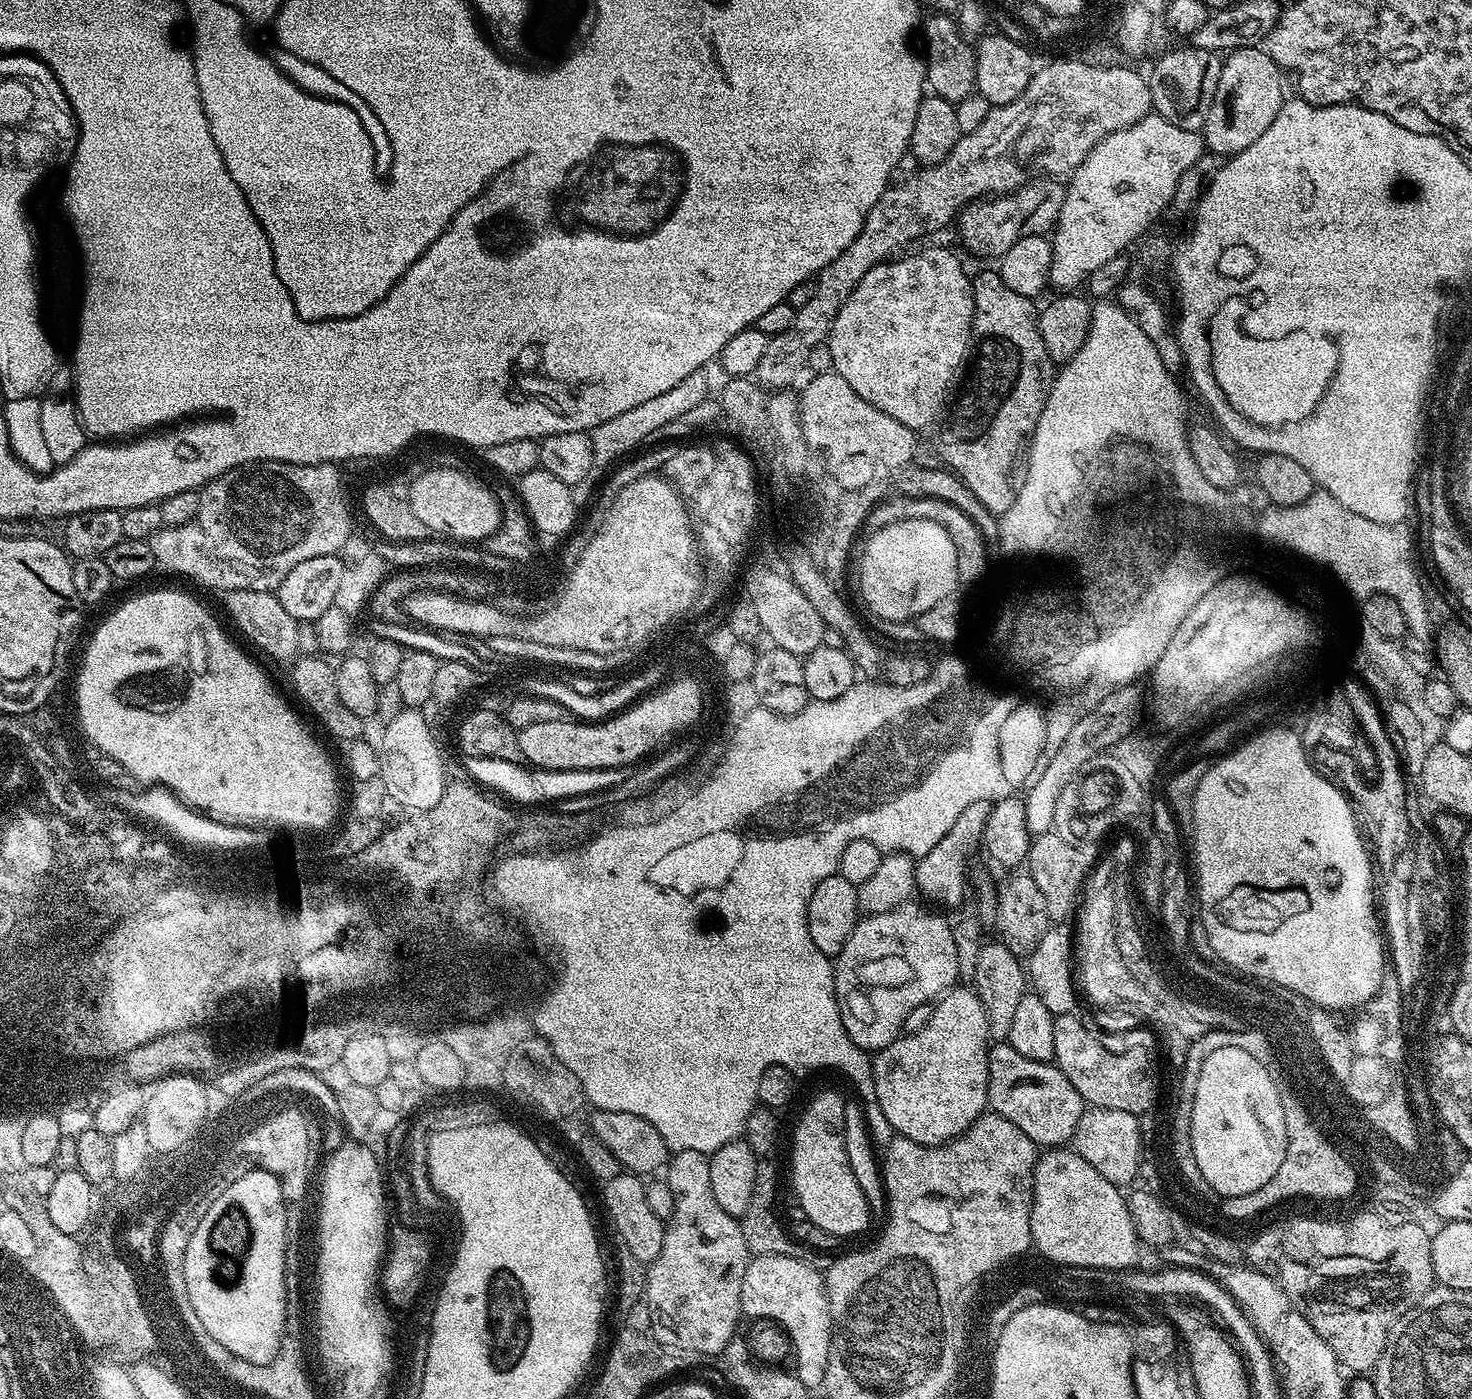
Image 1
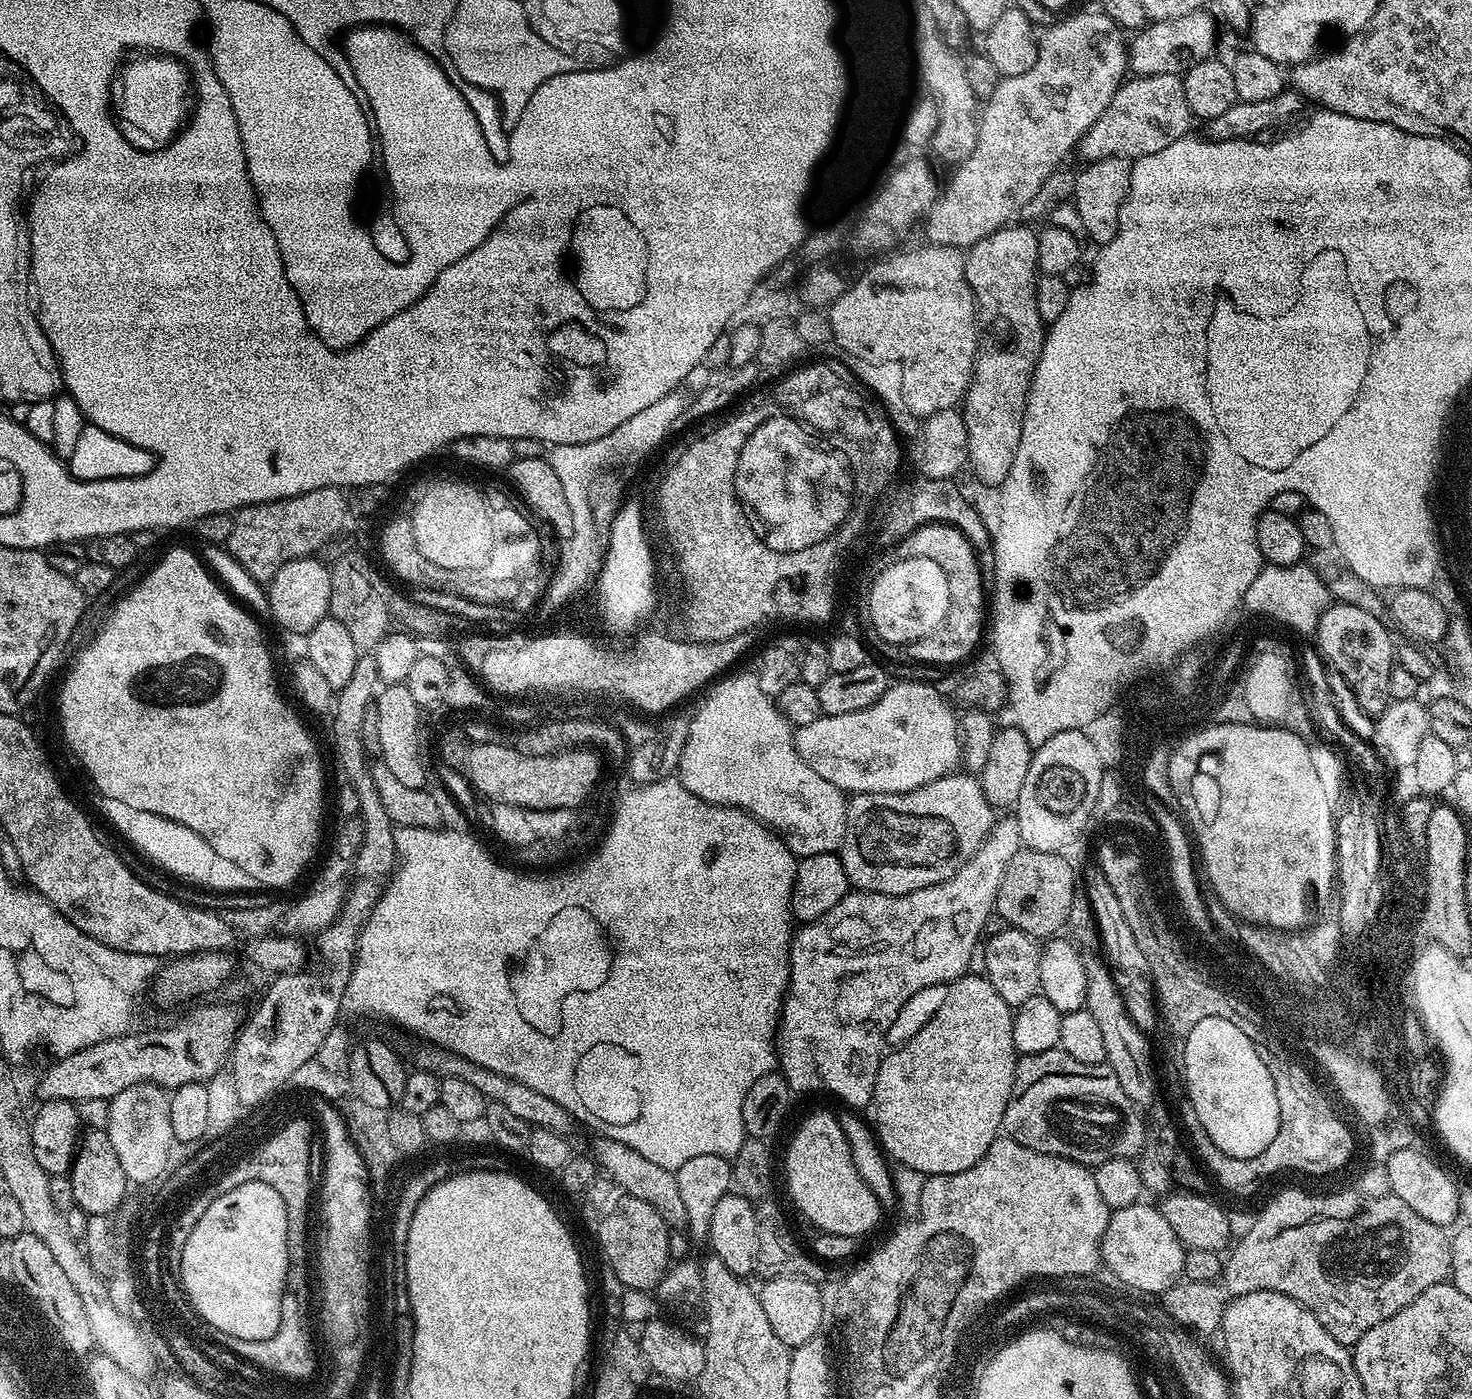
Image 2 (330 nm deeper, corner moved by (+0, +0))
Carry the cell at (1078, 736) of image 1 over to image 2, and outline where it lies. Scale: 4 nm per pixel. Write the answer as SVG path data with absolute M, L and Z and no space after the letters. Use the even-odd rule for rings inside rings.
M1015 815L1005 816L1005 820L993 823L984 845L950 878L901 896L849 891L823 920L803 925L793 935L788 995L778 1025L778 1068L793 1093L829 1092L845 1100L852 1110L871 1105L872 1087L886 1052L887 1032L902 1006L918 990L948 984L968 972L970 954L981 943L986 918L996 907L1002 874L1006 874L1014 854L1022 850Z

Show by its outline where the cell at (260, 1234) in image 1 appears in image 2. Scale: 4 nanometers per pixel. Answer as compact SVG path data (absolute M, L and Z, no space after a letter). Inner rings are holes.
M261 1181L246 1182L222 1194L198 1218L198 1226L190 1230L190 1238L186 1238L186 1246L181 1250L180 1281L189 1303L221 1336L236 1332L234 1338L264 1340L276 1328L276 1304L280 1304L280 1284L284 1281L286 1230L284 1199Z

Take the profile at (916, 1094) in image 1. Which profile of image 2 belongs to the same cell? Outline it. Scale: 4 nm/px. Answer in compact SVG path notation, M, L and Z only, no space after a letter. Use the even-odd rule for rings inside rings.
M965 974L959 980L951 981L948 984L946 998L943 999L942 1006L939 1007L938 1012L934 1014L934 1018L930 1019L930 1022L927 1022L926 1026L923 1026L922 1030L919 1030L918 1034L910 1038L909 1041L893 1047L881 1059L876 1081L872 1087L870 1112L876 1115L874 1132L883 1147L883 1151L893 1161L896 1159L895 1163L897 1165L923 1172L925 1177L958 1174L962 1170L970 1170L970 1166L978 1163L986 1154L988 1147L996 1141L996 1137L1001 1135L1006 1102L1012 1093L1012 1083L1016 1077L1016 1061L1018 1059L1018 1053L1014 1046L1014 1034L1012 1033L1013 1015L1013 1009L1009 1008L1006 1002L1002 1002L1002 997L999 996L998 990L994 990L994 986L990 986L987 976Z

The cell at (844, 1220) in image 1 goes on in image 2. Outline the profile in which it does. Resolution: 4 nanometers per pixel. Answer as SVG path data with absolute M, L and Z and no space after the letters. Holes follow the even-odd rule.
M812 1112L796 1128L784 1160L788 1188L800 1212L820 1232L864 1235L880 1220L882 1209L874 1193L854 1168L846 1134L837 1117L828 1112Z

